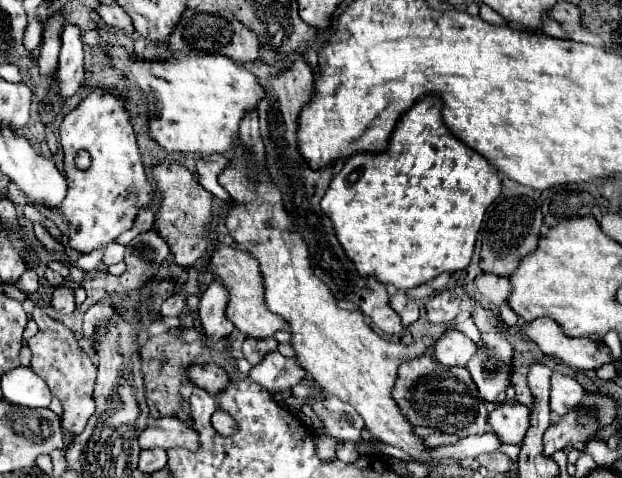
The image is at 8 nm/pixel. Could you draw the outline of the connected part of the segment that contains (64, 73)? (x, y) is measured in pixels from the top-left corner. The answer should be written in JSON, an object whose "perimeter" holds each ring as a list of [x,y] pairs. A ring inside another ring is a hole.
{"perimeter":[[[66,25],[62,31],[60,61],[54,79],[58,81],[58,95],[62,99],[72,97],[84,79],[84,43],[76,25]]]}

